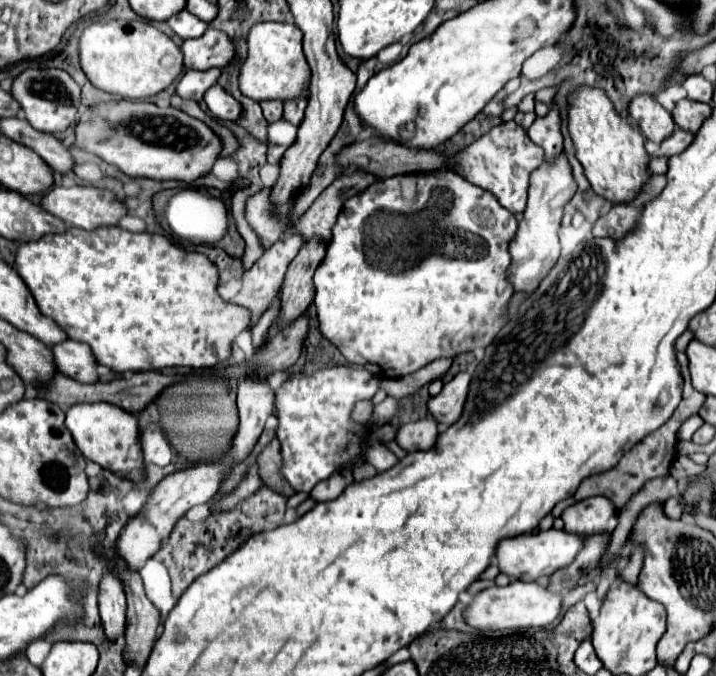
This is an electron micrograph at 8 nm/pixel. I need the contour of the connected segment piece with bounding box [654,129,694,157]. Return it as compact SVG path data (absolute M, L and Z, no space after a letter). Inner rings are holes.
M676 129L666 141L662 141L660 145L660 151L654 155L654 157L660 157L660 155L666 155L666 157L672 157L672 155L678 155L682 153L694 139L694 133L690 131L682 131L682 129Z

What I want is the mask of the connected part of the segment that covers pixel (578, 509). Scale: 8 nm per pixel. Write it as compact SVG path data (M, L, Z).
M588 497L576 501L568 509L562 511L564 531L574 535L592 535L600 531L614 531L618 525L618 509L606 497Z

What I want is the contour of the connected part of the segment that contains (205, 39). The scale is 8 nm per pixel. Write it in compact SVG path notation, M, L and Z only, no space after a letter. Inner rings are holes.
M208 31L198 39L186 39L182 45L184 63L192 65L192 69L212 69L226 67L230 59L234 59L234 45L224 31Z

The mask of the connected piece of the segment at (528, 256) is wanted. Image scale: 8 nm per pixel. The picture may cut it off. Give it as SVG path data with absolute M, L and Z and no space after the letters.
M566 153L558 155L554 163L542 163L532 175L530 175L530 189L528 189L528 205L524 211L524 217L518 225L518 235L514 237L510 245L512 265L510 265L510 281L514 285L514 291L526 291L528 295L538 287L542 277L554 267L554 263L560 257L560 241L558 241L558 229L564 205L574 197L578 185L572 177L572 167L568 163Z

